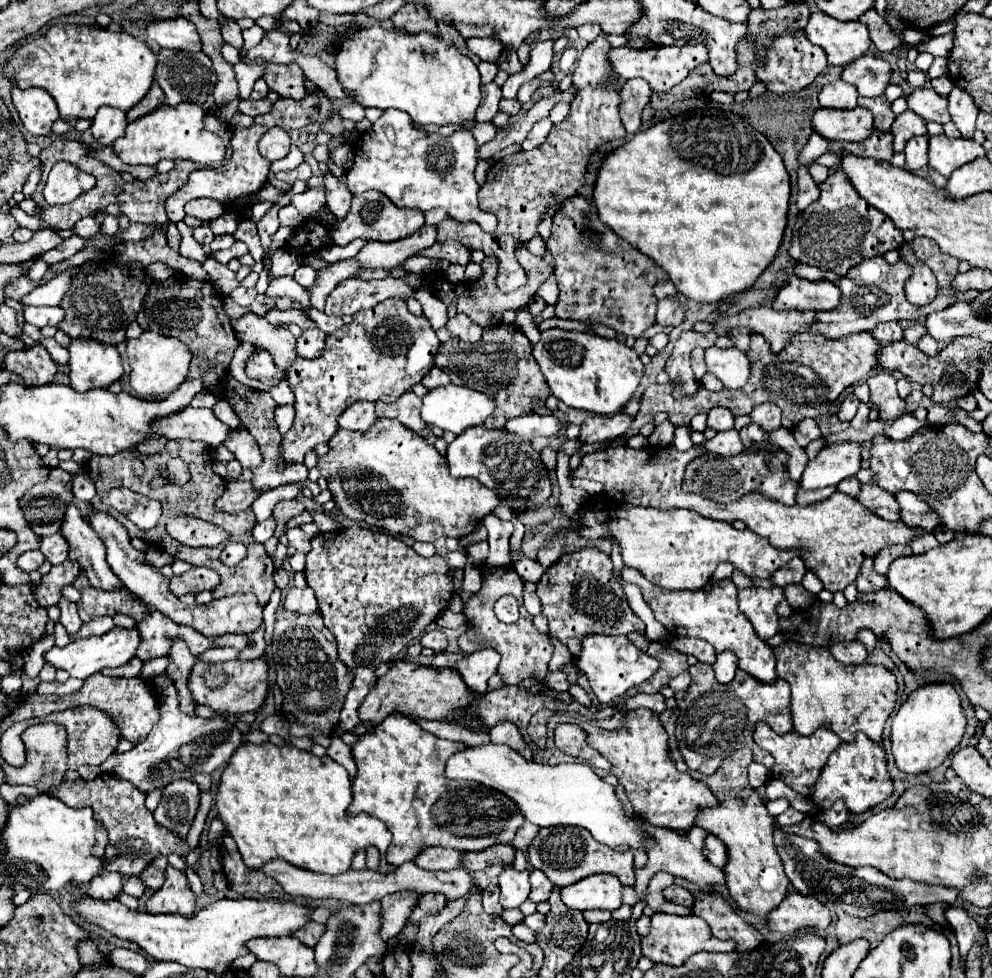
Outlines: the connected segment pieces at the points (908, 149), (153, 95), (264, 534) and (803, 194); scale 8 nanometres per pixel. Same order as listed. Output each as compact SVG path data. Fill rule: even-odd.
M913 137L905 145L905 169L917 171L927 165L927 137Z
M155 81L155 83L151 85L149 93L143 97L143 101L139 101L139 105L135 105L135 107L131 107L131 109L127 111L127 121L135 121L135 119L151 113L151 111L157 109L159 105L163 105L163 101L165 101L163 91L161 91L161 87L159 87L157 81Z
M269 517L267 521L261 521L253 527L253 537L257 543L265 543L267 539L273 537L273 531L275 531L275 519Z
M801 167L799 169L799 177L797 177L797 185L799 185L799 195L797 195L797 209L803 211L817 195L819 195L819 189L817 189L817 183L813 181L813 177L809 175L807 167Z

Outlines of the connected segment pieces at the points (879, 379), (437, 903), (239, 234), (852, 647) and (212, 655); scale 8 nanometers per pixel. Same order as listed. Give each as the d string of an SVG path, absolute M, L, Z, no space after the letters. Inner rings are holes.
M887 371L877 373L867 379L867 385L871 389L871 403L879 407L881 419L897 419L903 413L907 413L905 401L899 397L895 389L895 377Z
M427 893L419 899L417 907L413 909L409 921L413 923L419 923L421 917L425 915L431 915L431 913L439 913L439 909L443 909L443 905L447 903L447 897L443 897L443 893Z
M243 219L243 221L239 223L239 227L237 227L237 231L233 233L233 237L239 239L239 241L243 241L243 243L247 243L251 257L253 257L255 261L261 261L261 257L263 257L263 249L261 249L259 235L257 235L257 227L255 227L253 221Z
M851 641L851 643L839 643L831 647L831 653L837 657L837 661L841 663L863 663L869 655L869 651L865 649L863 643L859 641Z
M217 647L217 649L207 649L207 653L199 655L199 661L227 661L227 659L239 659L241 651L235 651L233 647Z

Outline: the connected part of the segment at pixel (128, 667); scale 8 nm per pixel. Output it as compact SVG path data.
M133 657L131 661L127 661L123 667L115 667L115 669L103 669L103 675L119 675L119 677L137 677L141 673L143 661L139 657Z

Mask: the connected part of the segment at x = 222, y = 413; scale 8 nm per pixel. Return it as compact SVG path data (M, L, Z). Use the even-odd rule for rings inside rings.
M219 399L219 401L215 403L213 413L215 413L215 417L217 417L221 423L225 423L225 425L231 425L231 427L241 425L241 423L239 423L239 419L237 419L237 415L233 413L231 405L229 405L225 399Z

